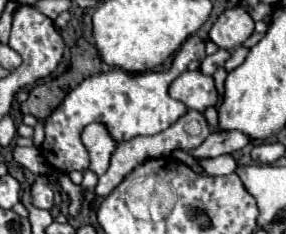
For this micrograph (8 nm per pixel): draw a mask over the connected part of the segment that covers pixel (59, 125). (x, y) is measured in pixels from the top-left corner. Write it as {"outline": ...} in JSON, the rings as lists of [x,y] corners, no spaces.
{"outline":[[[191,36],[175,54],[173,64],[165,72],[143,72],[129,74],[125,70],[109,70],[85,78],[77,88],[73,88],[65,100],[49,114],[45,120],[45,140],[41,144],[41,154],[53,170],[59,172],[85,172],[89,168],[89,154],[81,144],[81,130],[91,122],[103,122],[117,142],[131,140],[135,136],[151,136],[169,128],[179,116],[187,112],[187,106],[173,100],[167,94],[169,84],[185,70],[189,62],[201,62],[205,58],[205,42],[199,36]]]}

